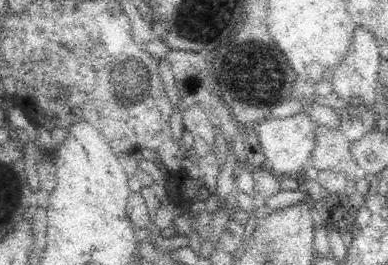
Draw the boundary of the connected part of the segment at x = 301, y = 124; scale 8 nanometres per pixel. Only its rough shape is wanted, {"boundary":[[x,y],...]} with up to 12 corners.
{"boundary":[[306,113],[258,127],[266,166],[298,176],[311,164],[316,122]]}

